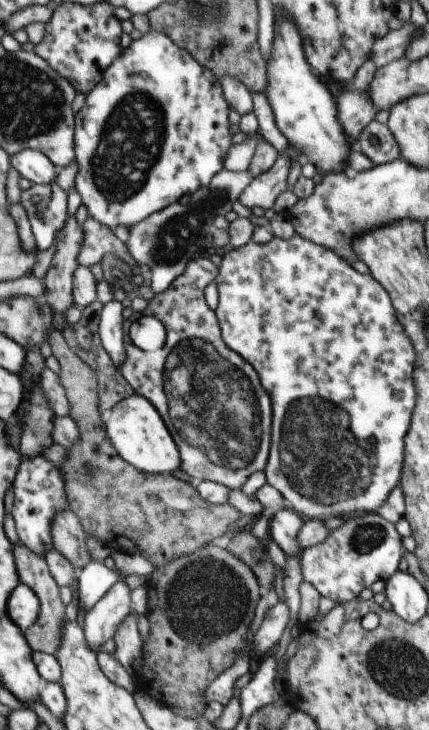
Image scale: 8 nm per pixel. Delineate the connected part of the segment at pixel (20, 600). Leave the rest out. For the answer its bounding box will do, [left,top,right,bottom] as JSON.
[8,584,42,631]

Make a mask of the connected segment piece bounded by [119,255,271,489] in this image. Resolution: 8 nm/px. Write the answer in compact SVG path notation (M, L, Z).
M205 255L188 264L186 272L184 272L184 274L178 279L175 279L165 292L158 295L147 293L149 301L148 307L144 312L134 312L133 318L140 318L142 314L146 314L160 320L166 330L164 347L161 350L154 352L154 354L148 354L140 348L137 348L128 336L128 326L130 326L131 320L126 321L126 328L124 330L124 349L127 356L125 362L119 366L119 372L121 373L121 376L128 381L128 384L130 384L130 387L136 395L148 398L148 400L150 400L150 402L152 402L157 408L157 412L162 412L162 416L166 416L166 424L170 424L170 432L174 432L173 440L178 440L178 444L182 444L181 460L186 460L186 464L181 464L180 470L197 482L211 481L222 484L228 489L240 489L246 483L246 480L250 477L251 473L264 471L269 458L269 447L271 444L270 398L268 398L268 394L264 392L264 388L260 386L254 368L252 368L252 366L246 360L243 360L238 354L229 350L226 347L226 344L222 341L218 318L216 317L215 312L208 307L203 294L203 289L210 282L215 281L216 276L218 276L218 268Z

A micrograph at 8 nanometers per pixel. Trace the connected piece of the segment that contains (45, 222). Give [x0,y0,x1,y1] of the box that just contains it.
[20,182,68,251]

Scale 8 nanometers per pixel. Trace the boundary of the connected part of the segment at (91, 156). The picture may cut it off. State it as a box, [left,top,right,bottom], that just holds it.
[75,30,232,228]

